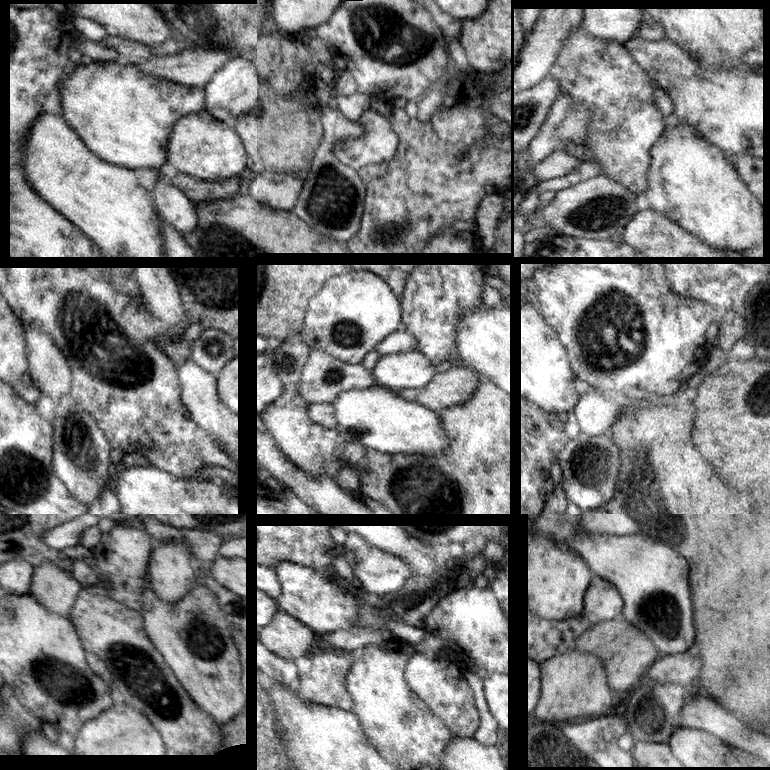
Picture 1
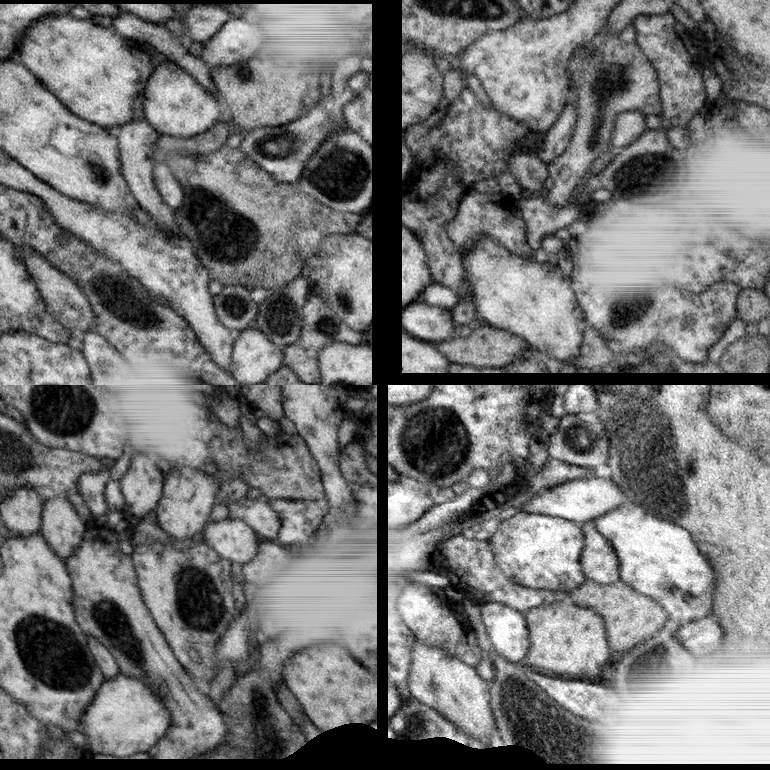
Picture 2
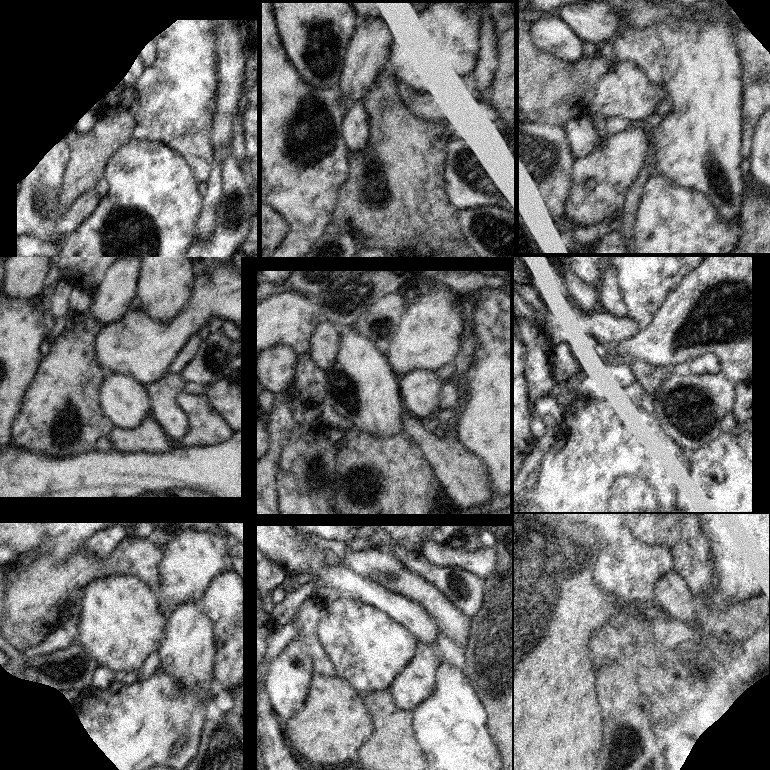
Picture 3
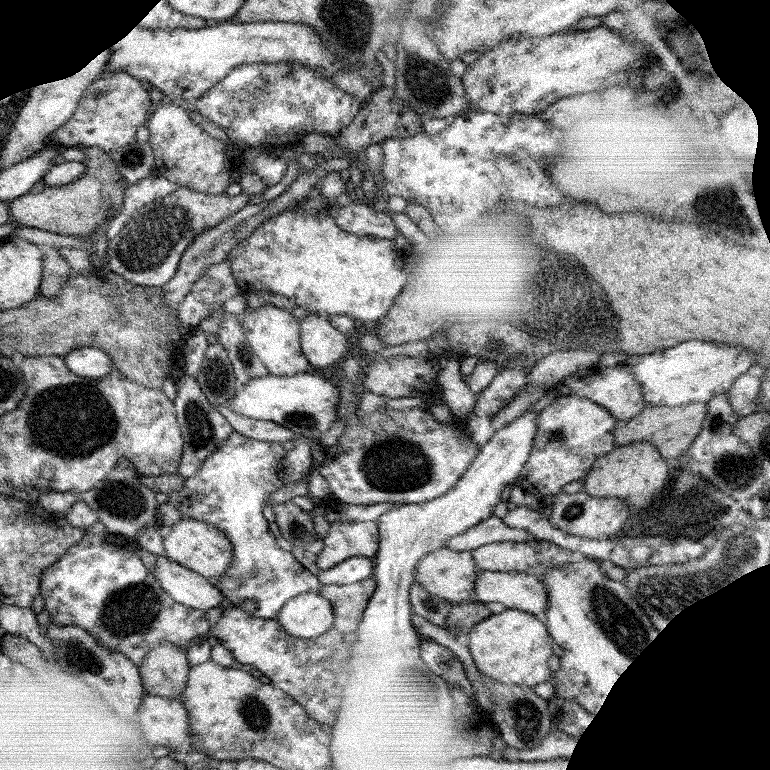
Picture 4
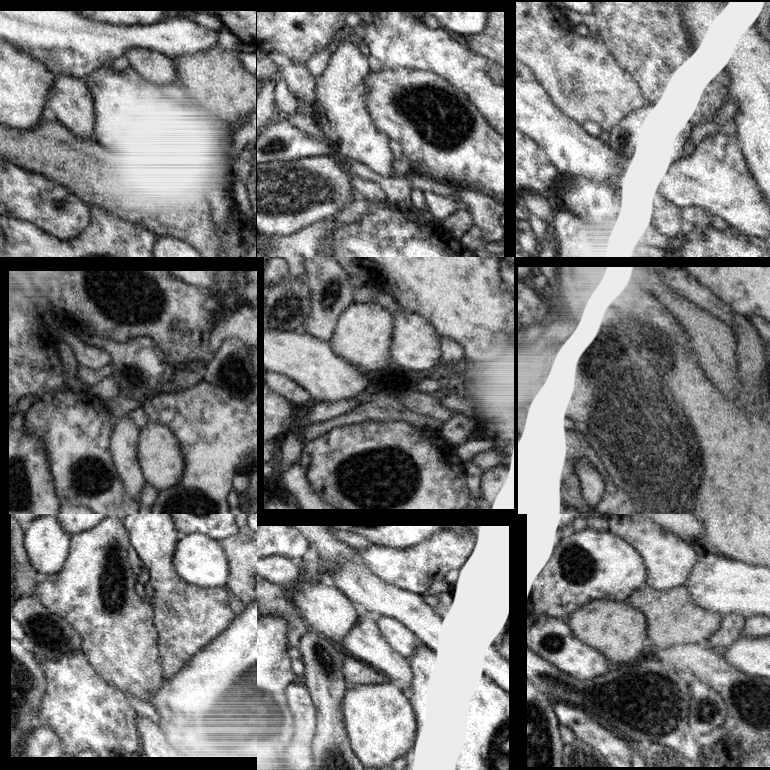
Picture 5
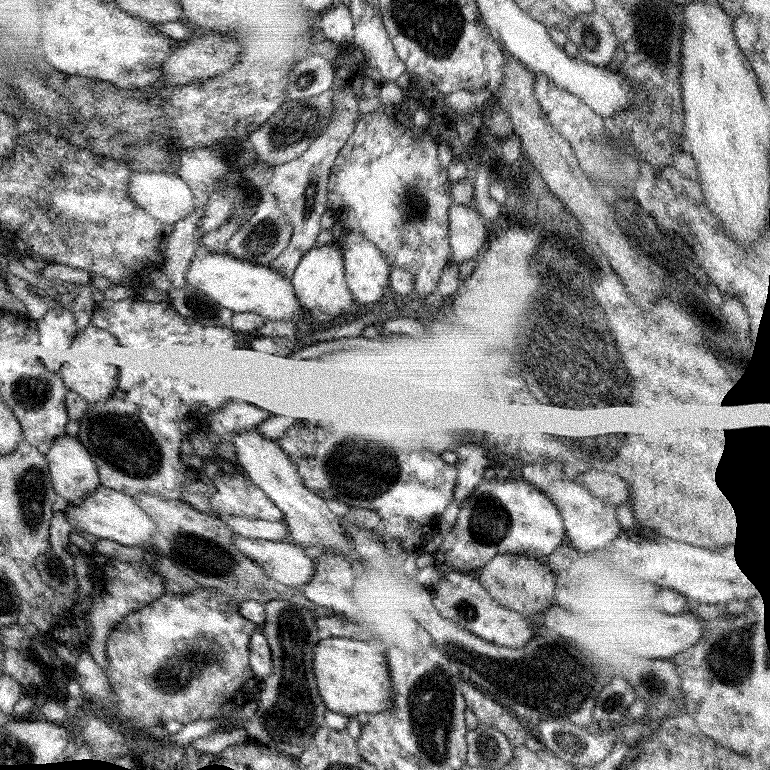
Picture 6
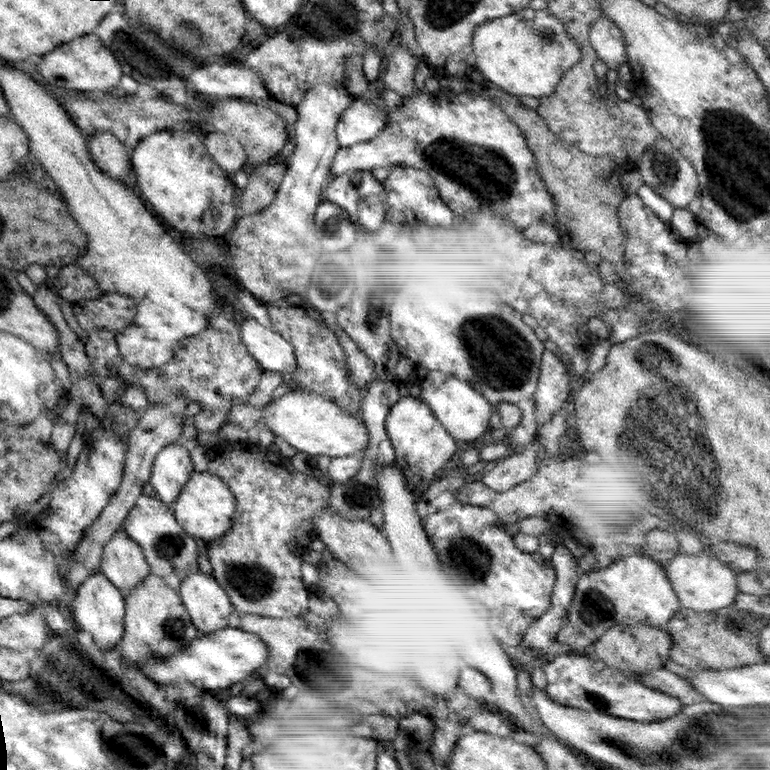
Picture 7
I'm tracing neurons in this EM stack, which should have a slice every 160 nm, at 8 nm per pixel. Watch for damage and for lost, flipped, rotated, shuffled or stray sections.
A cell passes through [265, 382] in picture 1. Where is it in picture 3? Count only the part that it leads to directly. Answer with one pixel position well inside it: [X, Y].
[141, 348]

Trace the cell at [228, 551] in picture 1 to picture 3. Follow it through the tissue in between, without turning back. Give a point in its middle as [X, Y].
[163, 392]

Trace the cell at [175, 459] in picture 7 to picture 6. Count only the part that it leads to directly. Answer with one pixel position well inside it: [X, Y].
[57, 328]

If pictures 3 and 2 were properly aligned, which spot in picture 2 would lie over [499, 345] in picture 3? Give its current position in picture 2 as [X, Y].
[453, 236]

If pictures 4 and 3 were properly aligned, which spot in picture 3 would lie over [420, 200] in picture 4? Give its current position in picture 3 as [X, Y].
[575, 441]

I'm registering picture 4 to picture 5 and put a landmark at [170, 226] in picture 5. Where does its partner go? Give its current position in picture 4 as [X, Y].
[81, 337]

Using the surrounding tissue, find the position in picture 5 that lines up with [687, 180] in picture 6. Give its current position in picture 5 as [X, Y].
[753, 250]

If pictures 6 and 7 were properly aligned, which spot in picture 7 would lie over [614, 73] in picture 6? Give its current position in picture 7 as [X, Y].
[697, 210]

